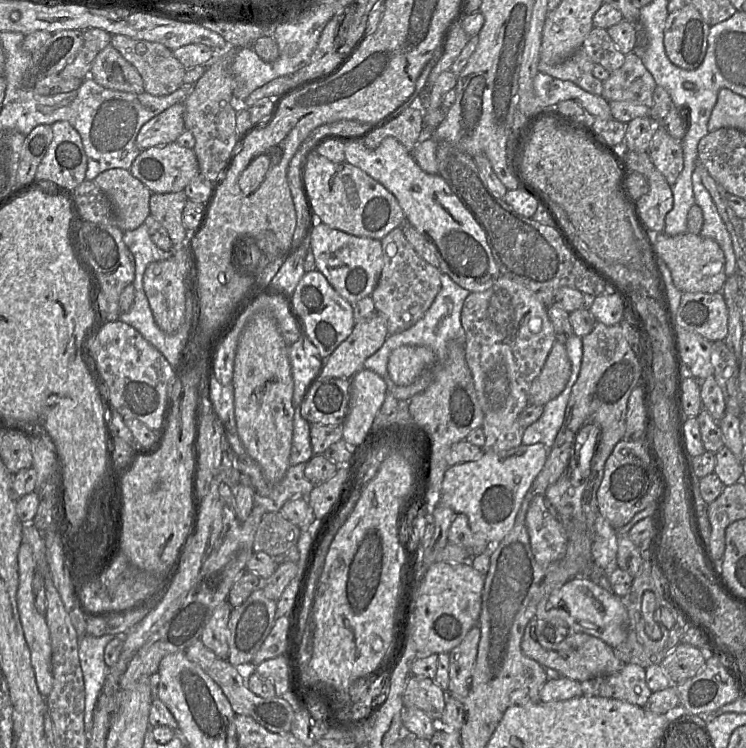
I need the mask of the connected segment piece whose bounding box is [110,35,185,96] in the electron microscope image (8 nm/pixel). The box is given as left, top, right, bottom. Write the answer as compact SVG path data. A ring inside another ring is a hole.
M111 35L110 45L137 69L146 93L166 96L183 86L185 67L163 44Z

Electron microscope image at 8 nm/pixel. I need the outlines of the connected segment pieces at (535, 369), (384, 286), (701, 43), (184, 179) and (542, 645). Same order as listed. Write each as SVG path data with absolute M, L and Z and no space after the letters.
M501 275L489 289L482 292L470 292L464 301L461 323L466 333L465 357L484 415L481 426L486 437L483 451L502 452L522 444L524 429L519 424L518 417L529 405L528 392L531 384L541 372L556 342L547 309L525 286Z
M401 228L393 229L380 242L384 264L371 297L376 312L383 316L391 335L409 329L424 316L441 289L441 270L416 253Z
M692 5L668 14L664 48L669 60L685 70L697 69L707 51L709 30L710 26Z
M176 142L155 146L141 151L133 161L130 173L140 180L151 192L157 194L184 191L184 188L200 173L193 149L181 147Z
M531 619L525 627L521 641L523 653L540 663L552 668L562 677L583 682L598 676L618 672L624 665L613 652L613 648L601 639L581 632L571 631L560 619Z

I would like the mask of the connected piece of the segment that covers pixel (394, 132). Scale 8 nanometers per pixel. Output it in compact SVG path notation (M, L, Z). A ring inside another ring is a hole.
M412 107L406 108L394 119L371 132L361 142L366 148L377 148L386 137L397 139L409 152L422 137L422 112Z

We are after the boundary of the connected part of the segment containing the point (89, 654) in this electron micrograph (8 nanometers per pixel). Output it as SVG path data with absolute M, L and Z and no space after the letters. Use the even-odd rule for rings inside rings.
M110 633L99 637L80 637L78 654L84 680L84 722L87 731L92 729L93 710L110 669L104 661L104 649L116 635Z

